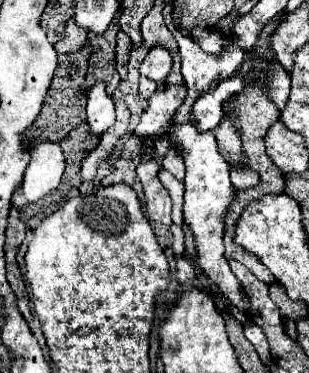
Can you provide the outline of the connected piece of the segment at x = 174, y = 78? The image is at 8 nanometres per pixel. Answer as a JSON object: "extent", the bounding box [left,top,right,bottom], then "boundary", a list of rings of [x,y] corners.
{"extent":[164,51,184,85],"boundary":[[[176,51],[174,55],[174,67],[172,67],[172,71],[170,71],[170,75],[164,79],[164,83],[166,85],[184,85],[184,79],[182,79],[182,73],[180,73],[180,53]]]}

